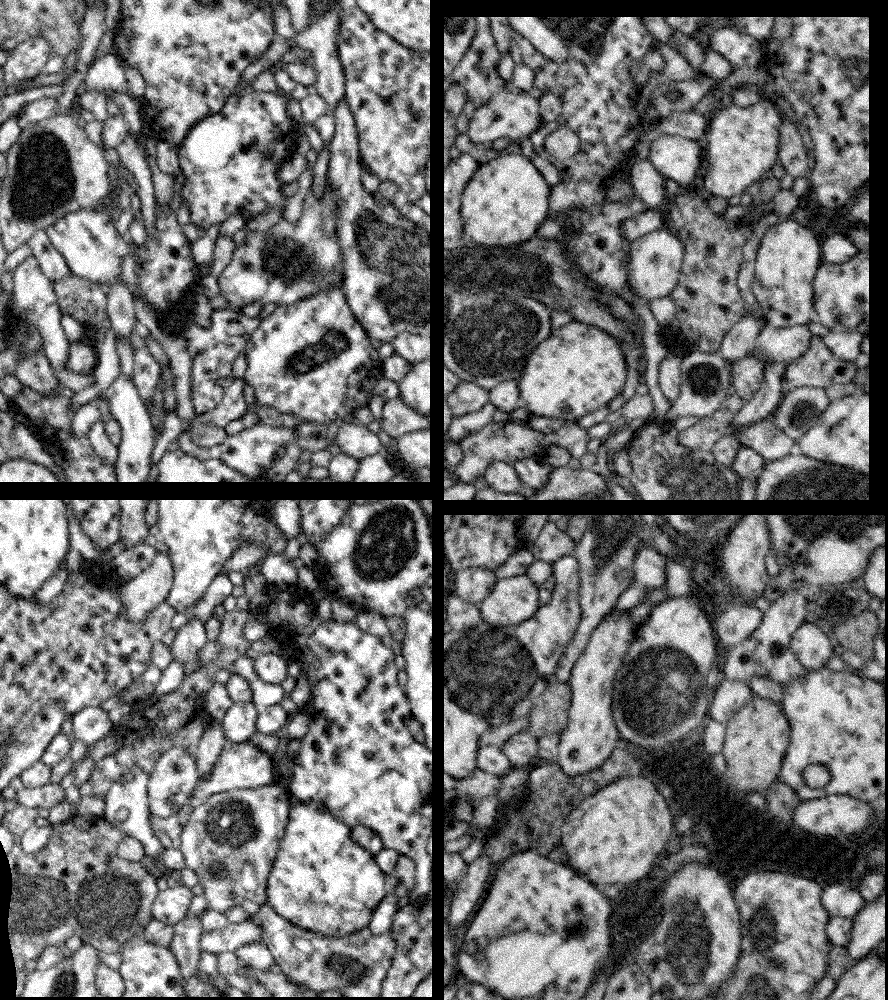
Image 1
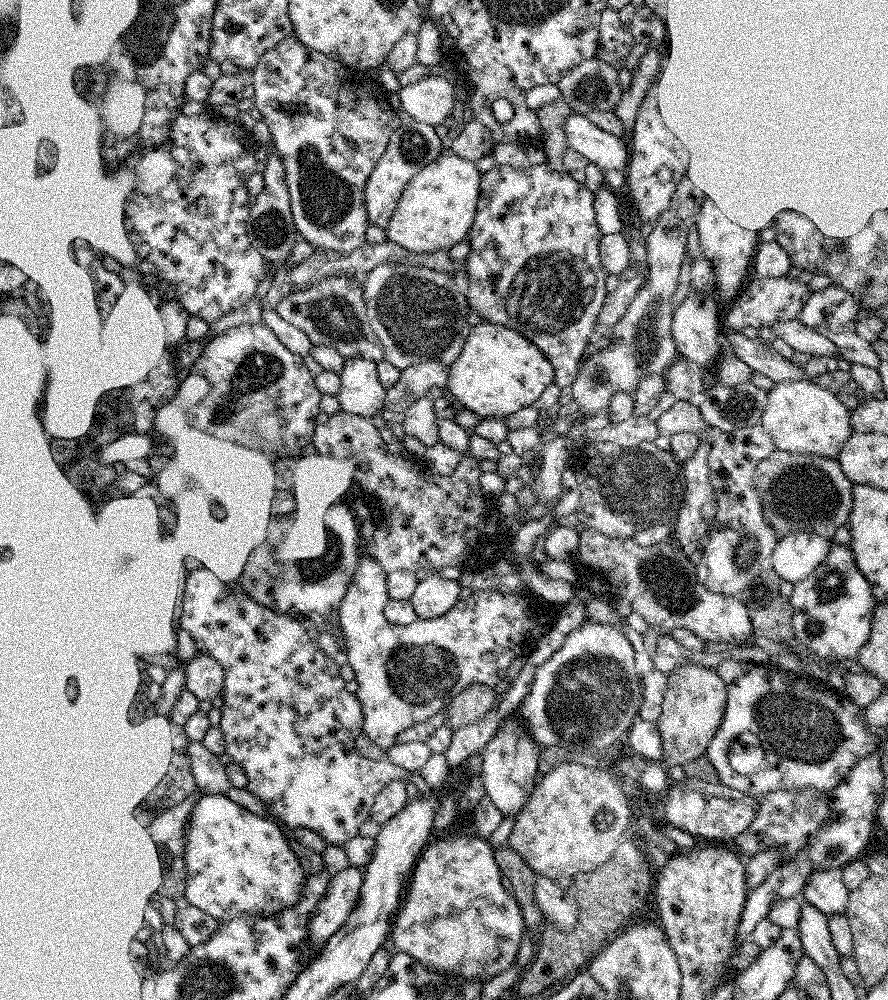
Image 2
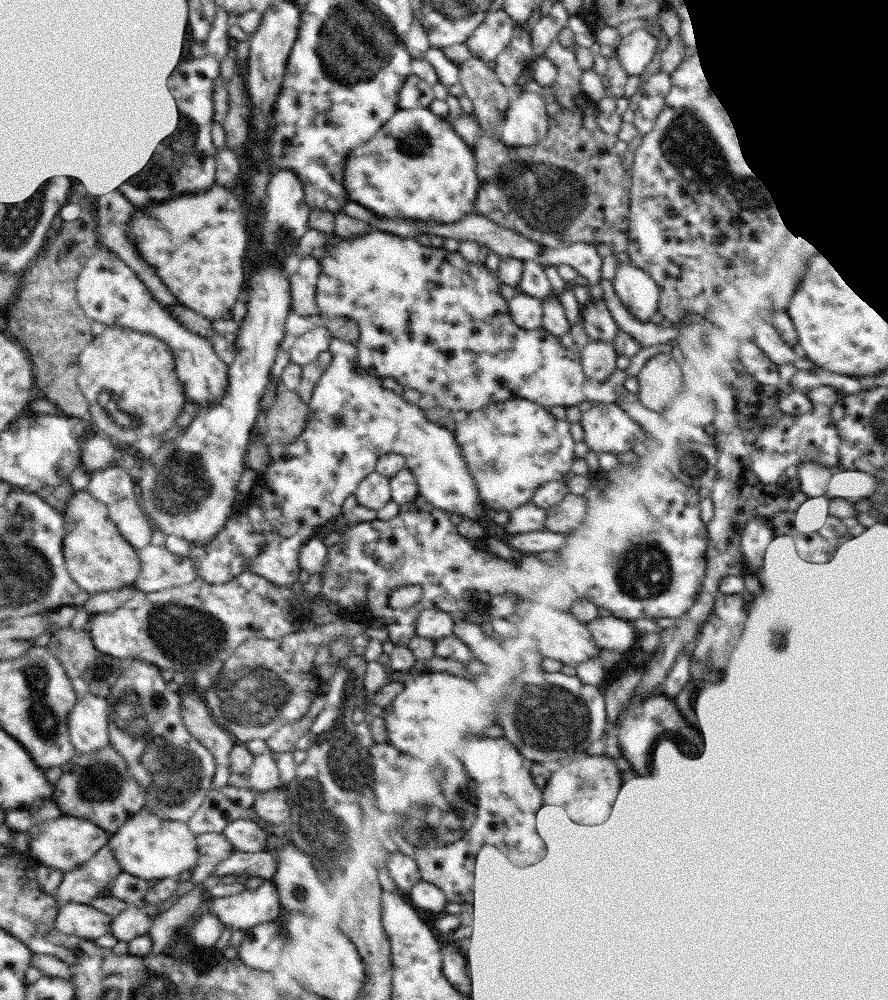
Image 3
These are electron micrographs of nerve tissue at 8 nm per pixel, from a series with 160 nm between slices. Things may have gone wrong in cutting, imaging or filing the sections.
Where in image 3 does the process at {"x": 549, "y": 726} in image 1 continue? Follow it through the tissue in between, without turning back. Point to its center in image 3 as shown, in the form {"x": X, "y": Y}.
{"x": 285, "y": 419}

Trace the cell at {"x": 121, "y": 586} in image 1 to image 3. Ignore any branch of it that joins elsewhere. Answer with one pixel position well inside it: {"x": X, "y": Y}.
{"x": 657, "y": 381}

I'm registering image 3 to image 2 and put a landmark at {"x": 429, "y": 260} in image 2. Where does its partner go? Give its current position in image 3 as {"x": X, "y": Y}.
{"x": 556, "y": 765}

